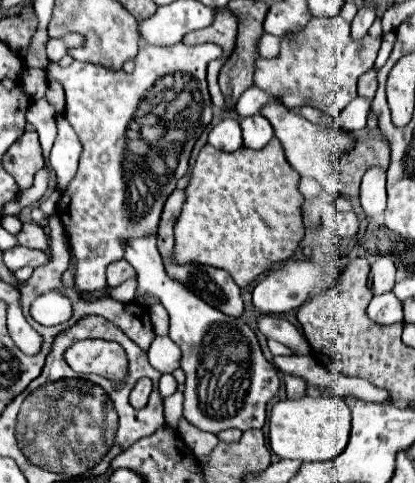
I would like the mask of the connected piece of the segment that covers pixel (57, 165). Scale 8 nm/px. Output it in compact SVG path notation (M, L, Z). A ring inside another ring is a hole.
M57 113L57 139L55 145L51 149L51 157L49 157L49 165L55 171L57 177L57 191L63 193L65 187L69 187L69 183L73 181L73 175L77 173L77 161L81 155L81 143L77 139L77 133L73 131L73 127L69 127L69 121L65 119L65 115Z

